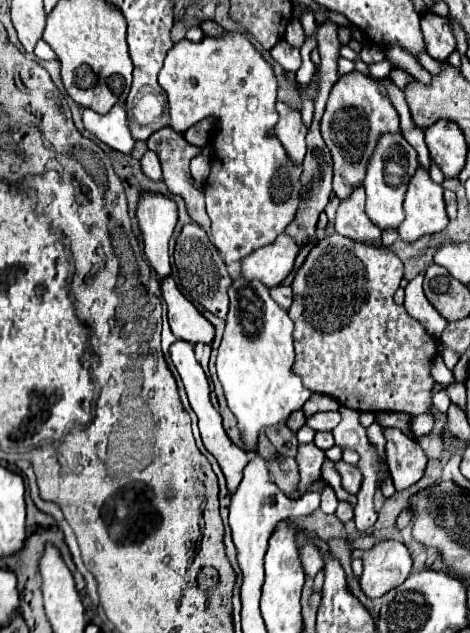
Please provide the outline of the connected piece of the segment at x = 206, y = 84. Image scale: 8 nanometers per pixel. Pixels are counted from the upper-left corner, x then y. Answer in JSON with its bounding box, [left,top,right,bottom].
[159,31,301,263]

